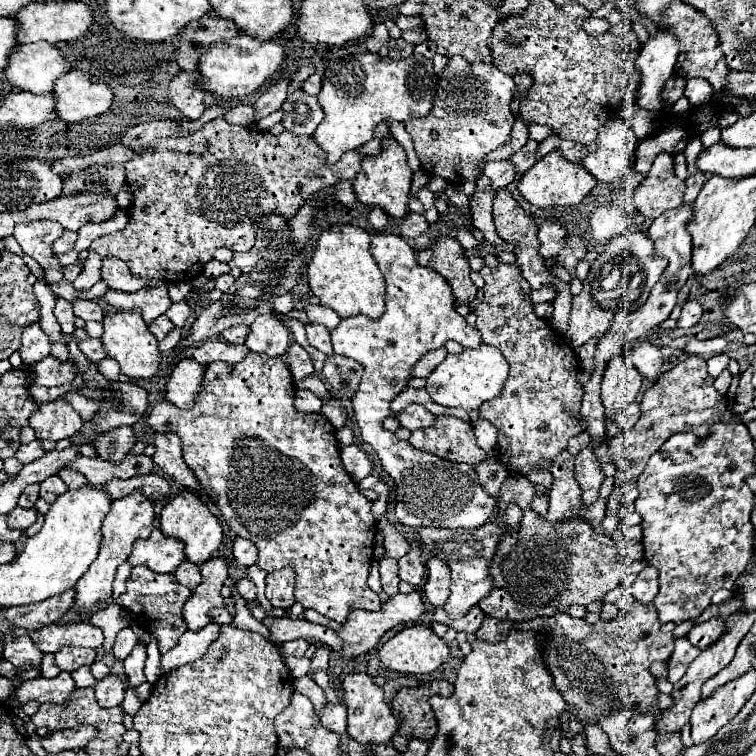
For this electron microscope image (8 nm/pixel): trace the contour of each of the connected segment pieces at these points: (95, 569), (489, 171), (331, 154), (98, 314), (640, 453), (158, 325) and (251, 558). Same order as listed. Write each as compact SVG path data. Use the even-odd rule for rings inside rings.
M131 492L125 498L113 500L109 514L103 520L103 540L101 540L101 548L99 548L99 556L97 560L89 566L89 570L81 576L81 580L77 580L75 584L75 602L69 608L69 612L79 614L81 620L89 620L95 612L99 612L101 604L105 604L111 598L111 584L115 578L115 570L119 564L123 564L127 560L127 556L131 554L131 546L137 538L147 538L151 534L153 528L153 520L155 520L155 510L153 504L141 494L141 492Z
M501 160L501 162L489 162L489 166L485 168L485 176L489 176L491 188L493 188L493 190L505 188L507 184L511 184L511 182L517 178L513 164L507 162L507 160Z
M295 24L283 30L277 40L291 50L295 60L307 60L319 68L319 74L323 74L317 100L325 118L317 126L313 138L319 148L327 152L327 164L335 164L347 150L359 148L371 140L377 124L385 120L407 122L413 118L425 118L433 106L437 76L433 72L433 62L421 54L405 60L381 58L371 52L349 54L345 46L323 46L301 40Z
M75 300L73 302L73 312L75 312L75 316L83 318L85 322L89 322L89 320L101 322L105 318L105 312L101 310L101 306L95 304L95 302L87 302L87 300Z
M689 356L681 360L673 370L661 374L661 378L643 394L641 400L641 418L629 432L621 432L615 438L611 438L609 454L611 462L615 464L615 488L606 501L605 519L602 527L605 532L619 530L627 538L642 540L643 530L639 524L642 522L640 515L633 516L634 509L629 516L620 517L621 507L634 507L639 492L637 490L637 478L645 470L647 460L653 452L657 452L663 442L679 432L693 432L695 436L705 438L709 434L709 426L717 422L733 420L733 414L727 410L727 400L713 388L713 378L707 374L705 360L699 356Z
M159 316L157 320L153 320L149 324L149 330L151 330L153 336L157 336L157 340L163 340L171 328L173 328L173 324L171 324L171 320L167 316Z
M237 536L233 542L233 556L241 566L251 566L257 560L257 548L253 542Z

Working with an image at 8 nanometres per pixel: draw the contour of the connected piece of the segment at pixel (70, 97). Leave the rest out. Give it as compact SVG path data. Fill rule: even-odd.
M69 70L63 74L55 82L53 94L57 98L57 118L67 122L101 116L113 104L113 90L103 82L91 80L91 74L85 70Z

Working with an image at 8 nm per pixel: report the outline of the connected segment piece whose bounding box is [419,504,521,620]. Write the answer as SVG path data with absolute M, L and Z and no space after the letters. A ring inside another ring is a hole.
M509 504L503 526L499 526L497 518L491 518L487 524L473 528L473 530L447 530L447 528L421 528L419 530L419 536L421 536L421 542L425 544L425 548L431 550L437 558L447 560L447 564L451 568L451 580L453 580L451 596L443 606L443 610L449 618L453 618L453 620L461 618L487 592L491 592L493 580L489 578L489 564L491 564L491 556L495 552L497 540L499 540L503 528L517 528L519 520L521 520L519 506Z

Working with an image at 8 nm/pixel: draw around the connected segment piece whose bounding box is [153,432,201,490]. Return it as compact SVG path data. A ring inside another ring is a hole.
M155 434L153 438L153 446L155 446L155 454L153 454L153 462L171 478L175 478L179 484L193 488L193 490L201 490L197 478L193 476L191 468L183 462L181 456L181 440L171 434Z

